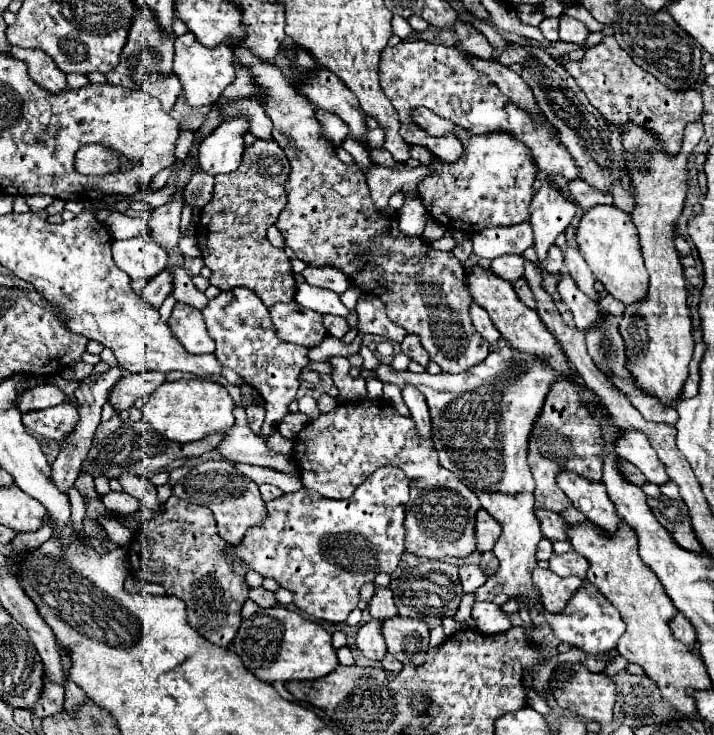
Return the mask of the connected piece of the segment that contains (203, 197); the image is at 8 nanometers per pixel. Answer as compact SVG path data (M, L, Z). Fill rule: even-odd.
M197 169L185 187L185 203L191 207L203 207L213 197L213 185L215 177L209 177L209 173L201 173L201 169Z

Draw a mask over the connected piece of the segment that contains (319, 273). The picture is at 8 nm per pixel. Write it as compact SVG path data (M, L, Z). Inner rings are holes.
M307 265L307 269L303 271L303 277L309 285L321 287L321 289L331 289L339 295L351 287L351 281L345 277L345 273L341 273L341 269L333 269L333 267Z

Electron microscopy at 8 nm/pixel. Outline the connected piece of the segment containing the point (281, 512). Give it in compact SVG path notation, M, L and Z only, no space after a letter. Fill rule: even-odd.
M381 467L371 473L349 499L327 499L309 489L281 495L277 501L267 503L269 517L263 525L247 531L243 543L231 547L231 557L243 559L249 569L273 577L281 587L293 591L293 603L313 615L331 623L343 623L357 607L359 587L373 581L379 573L393 573L405 551L405 505L409 501L409 479L401 469Z

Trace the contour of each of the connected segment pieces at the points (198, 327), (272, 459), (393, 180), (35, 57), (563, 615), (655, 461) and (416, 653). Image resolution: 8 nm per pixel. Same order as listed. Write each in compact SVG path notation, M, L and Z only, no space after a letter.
M175 303L175 309L169 319L169 327L173 335L181 341L187 353L213 353L215 345L209 337L203 315L199 309L193 309L185 303Z
M235 409L235 425L229 429L229 433L223 435L221 443L215 447L227 461L233 463L251 463L261 467L273 467L283 473L297 473L295 463L287 455L277 455L267 449L265 439L255 435L249 429L245 409Z
M373 165L367 173L367 185L371 189L371 199L377 205L377 209L383 211L389 207L387 201L395 191L417 195L417 183L429 177L429 173L433 173L431 165L421 165L415 169L409 165L401 165L397 169Z
M11 47L9 51L13 57L21 59L29 67L29 77L35 81L41 89L47 89L49 93L59 93L67 87L65 73L57 69L51 57L47 57L39 49L23 49L23 47Z
M585 583L577 593L573 593L573 597L567 601L567 605L561 613L549 613L539 603L531 603L531 607L535 607L539 611L539 615L549 623L553 635L557 639L561 639L561 643L577 647L579 651L583 651L591 657L597 657L597 659L615 651L619 637L625 633L625 623L623 623L621 615L617 613L617 607L613 607L603 597L603 593L595 585L589 585L589 583Z
M625 431L623 437L619 437L617 441L617 455L637 465L649 483L665 485L669 481L665 465L661 465L661 459L657 457L655 449L651 447L649 439L643 433Z
M393 617L383 623L383 637L389 653L395 655L403 665L421 665L429 647L429 625L421 619Z

